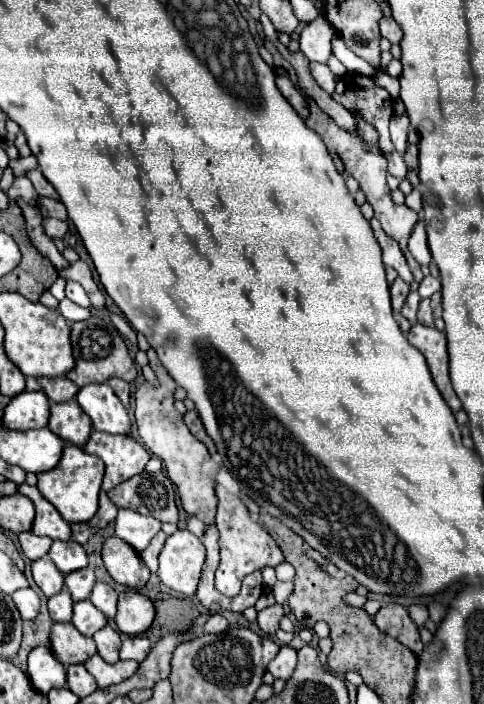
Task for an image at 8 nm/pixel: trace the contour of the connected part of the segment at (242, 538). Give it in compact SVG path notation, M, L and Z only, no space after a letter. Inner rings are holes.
M216 483L218 513L216 527L220 531L220 567L216 571L216 589L226 597L236 597L242 585L242 579L252 571L262 571L264 567L278 567L284 561L284 555L276 541L250 519L250 513L238 495L228 493L222 485Z

